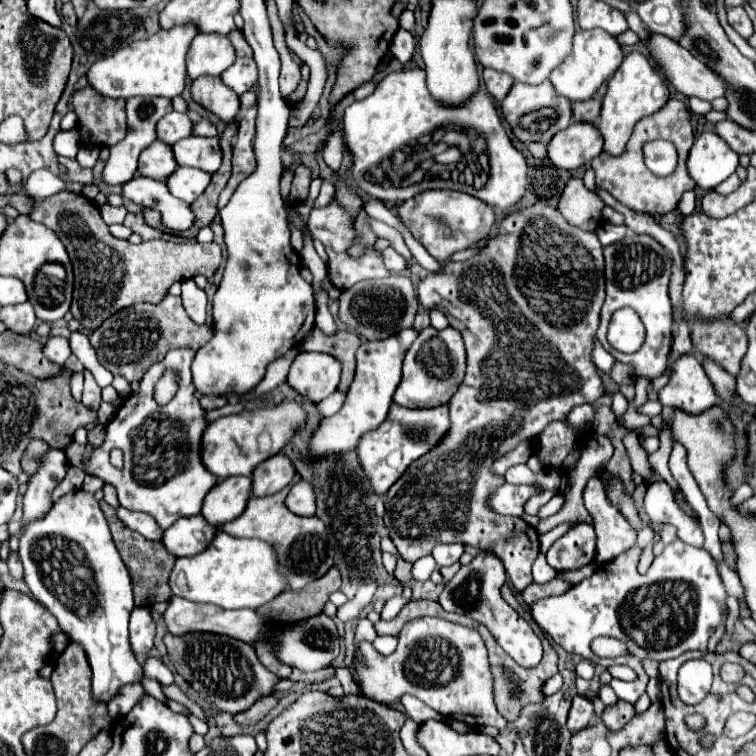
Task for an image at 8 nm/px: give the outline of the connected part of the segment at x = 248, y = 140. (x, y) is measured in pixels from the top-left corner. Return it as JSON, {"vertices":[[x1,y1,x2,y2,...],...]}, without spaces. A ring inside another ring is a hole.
{"vertices":[[254,104,244,118,240,120,238,126,238,134,234,140,234,156,232,156,232,176,226,184,226,188,220,194,218,200,218,208,224,208,230,200,230,196,234,194,234,190,238,188,238,184,250,176,256,170,256,154,254,154,254,136,256,136,256,114,258,114,258,106]]}

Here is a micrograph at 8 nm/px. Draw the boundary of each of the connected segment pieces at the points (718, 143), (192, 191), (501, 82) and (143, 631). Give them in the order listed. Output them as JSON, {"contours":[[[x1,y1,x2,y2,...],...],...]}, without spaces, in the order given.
{"contours":[[[702,132,686,160,690,178,704,190,714,190,738,166,738,154,714,132]],[[176,168,168,178,166,186,174,198,180,198,188,204,192,204,208,186,210,174,204,174,196,168]],[[484,68,482,78,484,78,484,84,486,84,488,94,492,94,498,102,504,100,504,96,508,94,508,90,510,90,512,84,514,84,512,76,508,76,508,74,504,74,504,72,496,72,496,70,492,70,492,68]],[[134,608,130,616,130,644,132,652,138,654,148,654,152,650,152,640,154,640,154,620,150,616,148,608]]]}

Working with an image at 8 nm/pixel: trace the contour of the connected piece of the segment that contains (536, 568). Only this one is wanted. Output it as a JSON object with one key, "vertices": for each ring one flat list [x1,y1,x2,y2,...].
{"vertices":[[542,552,532,566,532,576,537,583,546,583,555,577,555,569,548,564,546,556]]}

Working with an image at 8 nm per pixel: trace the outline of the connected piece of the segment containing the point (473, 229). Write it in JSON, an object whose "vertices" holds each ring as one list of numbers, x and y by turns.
{"vertices":[[424,190,402,202,396,208,396,218,440,264,446,264,454,252,472,248,484,240,496,220,494,210,486,202,456,190]]}

